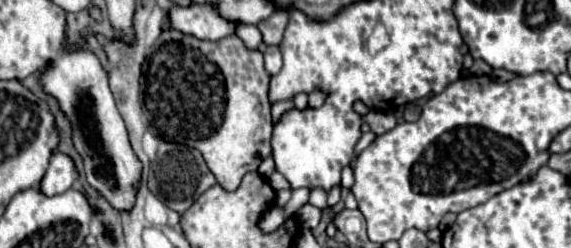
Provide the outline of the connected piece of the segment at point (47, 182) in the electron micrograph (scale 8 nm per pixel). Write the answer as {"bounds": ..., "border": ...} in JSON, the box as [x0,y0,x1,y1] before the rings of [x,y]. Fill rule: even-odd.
{"bounds":[39,152,77,196],"border":[[[53,152],[53,156],[49,160],[49,168],[41,180],[39,190],[45,196],[63,194],[65,190],[71,188],[75,178],[77,178],[77,172],[73,168],[73,160],[61,152]]]}

